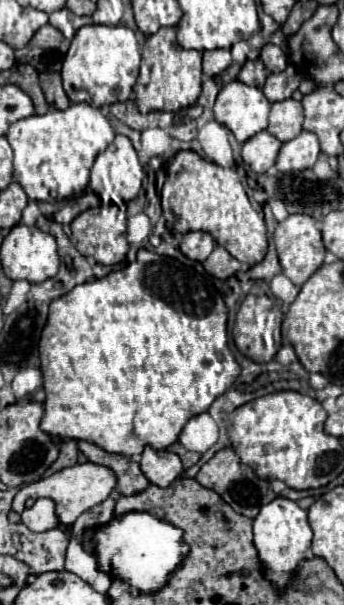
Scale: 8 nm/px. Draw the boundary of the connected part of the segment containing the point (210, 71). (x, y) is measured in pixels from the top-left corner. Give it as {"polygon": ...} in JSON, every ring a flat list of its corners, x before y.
{"polygon":[[210,50,210,52,204,52,202,68,204,68,204,74,216,76,224,72,230,66,230,62,232,62,230,50]]}

